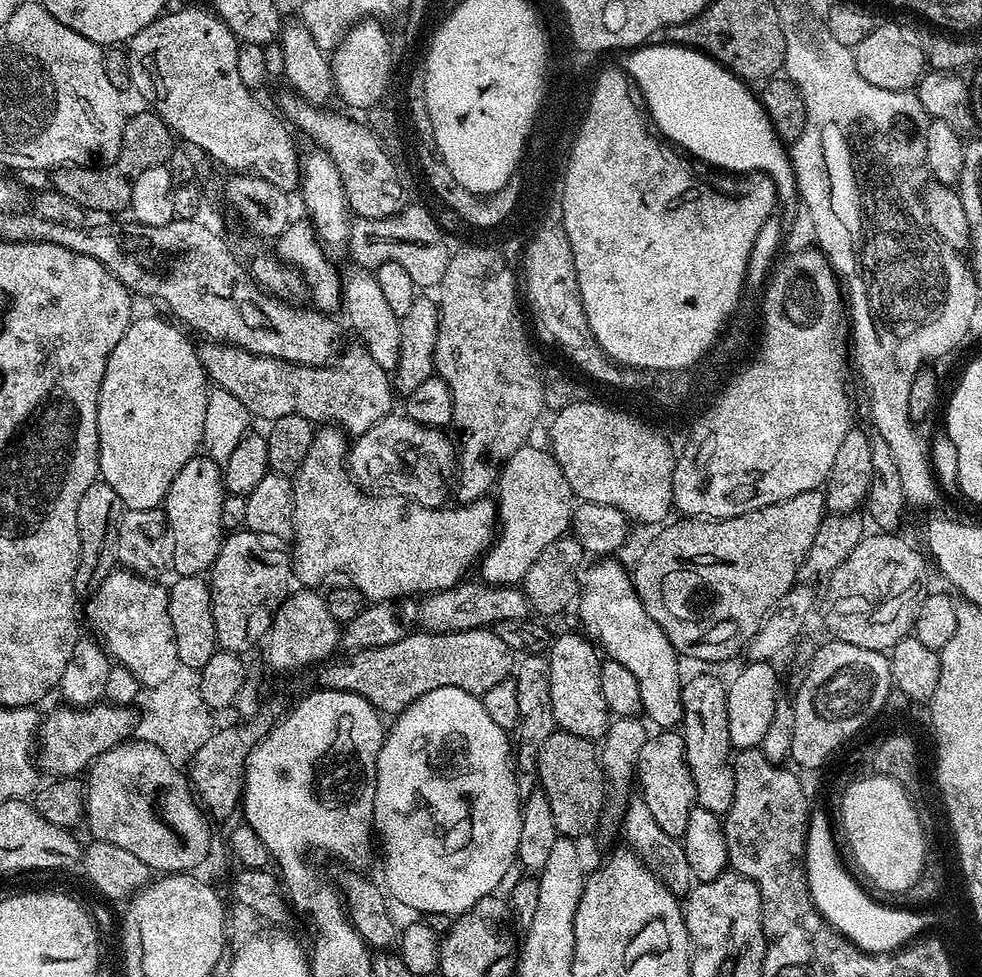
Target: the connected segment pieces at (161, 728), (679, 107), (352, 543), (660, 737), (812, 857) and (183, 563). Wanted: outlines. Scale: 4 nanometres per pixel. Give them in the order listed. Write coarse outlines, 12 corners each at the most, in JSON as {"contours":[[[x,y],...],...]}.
{"contours":[[[199,671],[149,696],[137,737],[187,765],[220,728]],[[667,42],[627,53],[685,153],[798,196],[789,153],[740,77]],[[324,426],[292,485],[290,563],[368,602],[441,592],[498,532],[352,479]],[[676,730],[636,755],[639,795],[666,834],[683,837],[696,804]],[[809,815],[816,908],[863,952],[896,951],[934,917],[872,900],[844,868],[830,818]],[[207,454],[178,470],[162,505],[172,572],[204,576],[218,558],[224,473]]]}

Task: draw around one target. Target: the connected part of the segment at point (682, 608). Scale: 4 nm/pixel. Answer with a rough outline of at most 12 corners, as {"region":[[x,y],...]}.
{"region":[[817,490],[677,519],[631,569],[681,657],[747,649],[797,583]]}

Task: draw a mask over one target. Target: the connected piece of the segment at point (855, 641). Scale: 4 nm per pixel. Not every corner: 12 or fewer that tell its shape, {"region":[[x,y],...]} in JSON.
{"region":[[865,535],[827,577],[824,624],[887,653],[915,629],[929,561]]}

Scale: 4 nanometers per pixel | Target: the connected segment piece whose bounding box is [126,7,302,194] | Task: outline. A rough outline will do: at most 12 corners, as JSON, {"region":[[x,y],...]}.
{"region":[[204,8],[126,45],[127,79],[183,143],[295,193],[293,133],[242,86]]}

